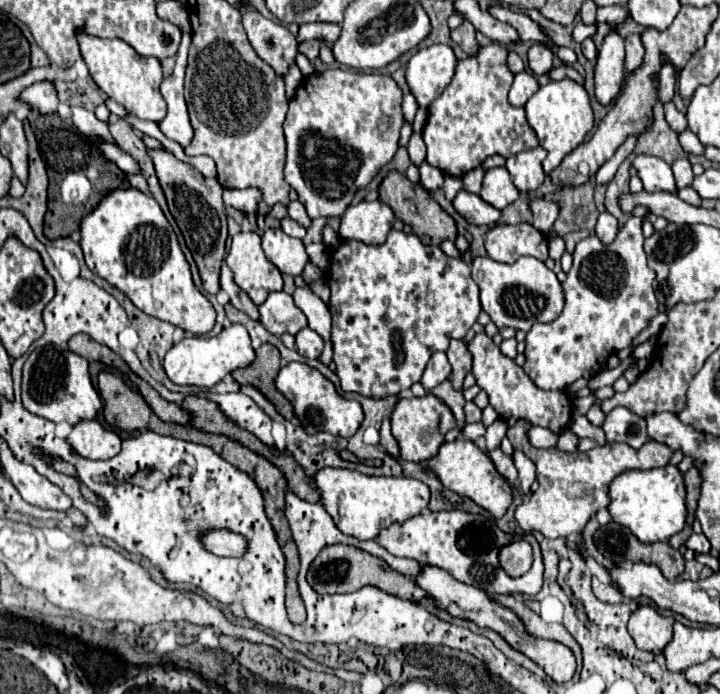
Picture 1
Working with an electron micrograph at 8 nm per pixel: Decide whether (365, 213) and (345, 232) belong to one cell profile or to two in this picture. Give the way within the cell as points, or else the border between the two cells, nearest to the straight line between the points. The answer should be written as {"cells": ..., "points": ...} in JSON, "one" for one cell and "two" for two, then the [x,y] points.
{"cells":"one","points":[[362,234]]}

